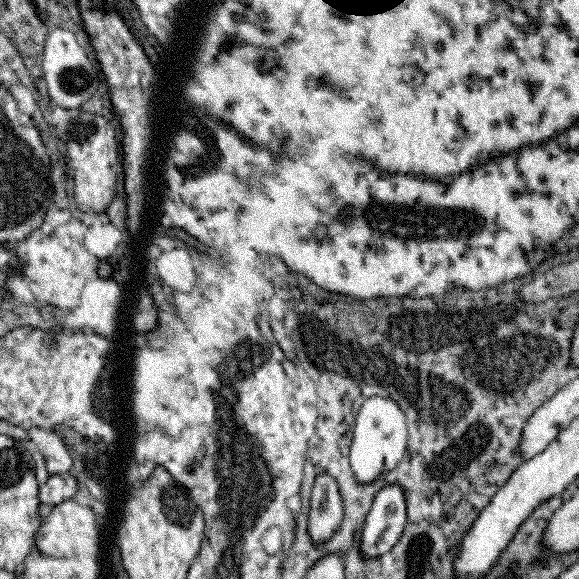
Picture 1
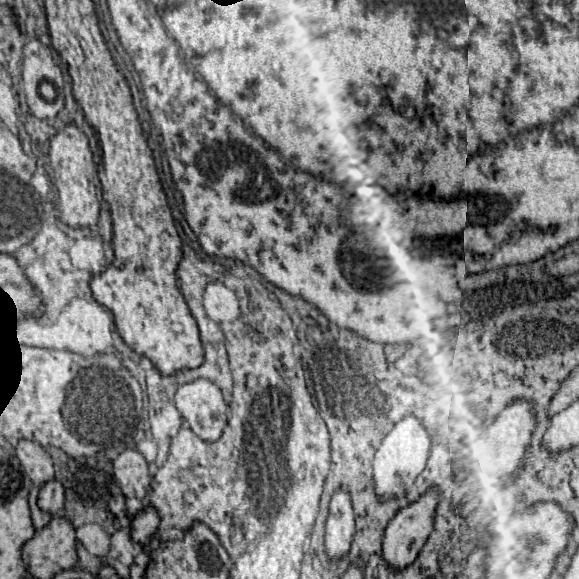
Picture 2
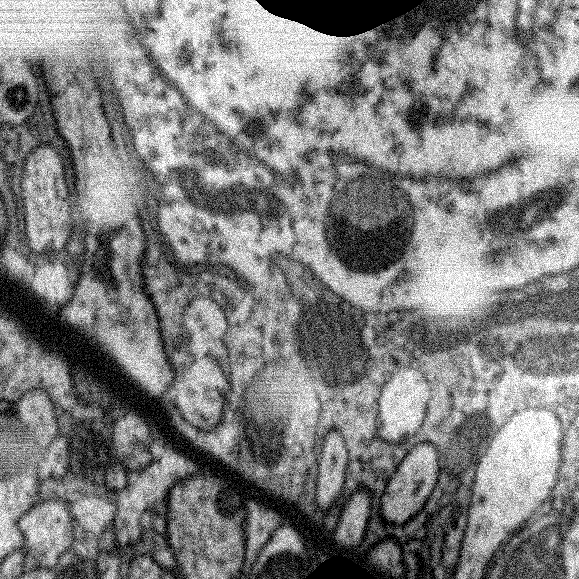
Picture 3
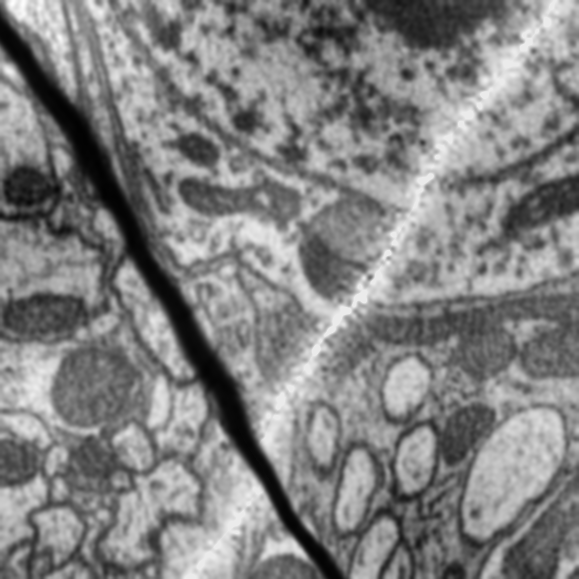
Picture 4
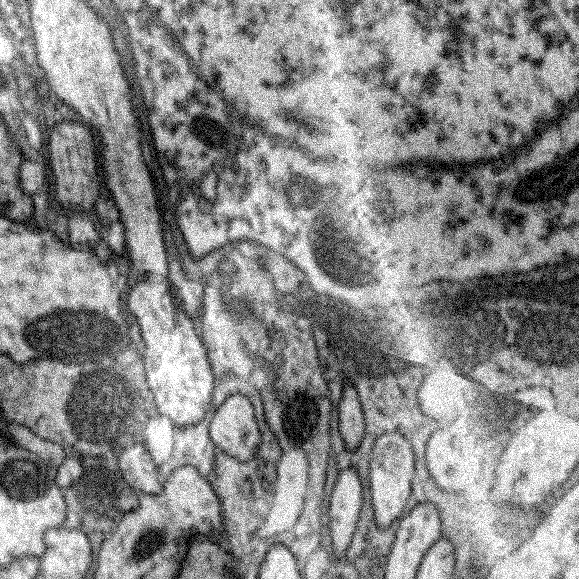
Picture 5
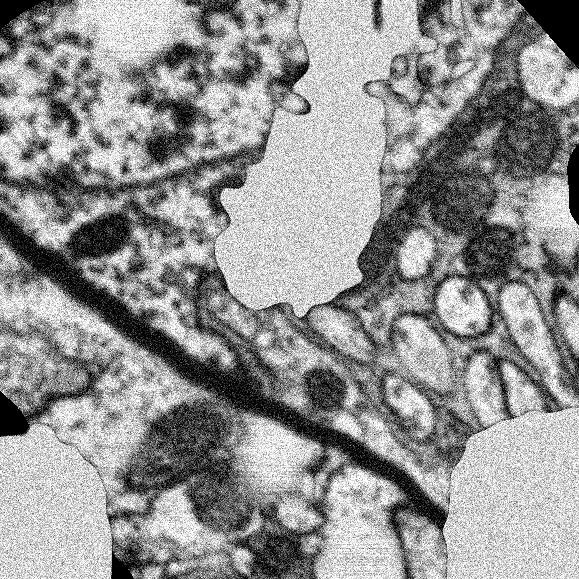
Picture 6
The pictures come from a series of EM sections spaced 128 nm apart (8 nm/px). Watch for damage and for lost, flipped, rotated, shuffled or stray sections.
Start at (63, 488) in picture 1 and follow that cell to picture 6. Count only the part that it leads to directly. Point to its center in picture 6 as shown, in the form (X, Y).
(243, 559)

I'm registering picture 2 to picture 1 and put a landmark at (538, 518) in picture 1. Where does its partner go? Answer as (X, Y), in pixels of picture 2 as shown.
(536, 504)

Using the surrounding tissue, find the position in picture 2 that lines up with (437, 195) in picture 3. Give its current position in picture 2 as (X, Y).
(430, 212)

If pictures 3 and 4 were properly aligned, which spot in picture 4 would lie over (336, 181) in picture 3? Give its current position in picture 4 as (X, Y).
(314, 207)

